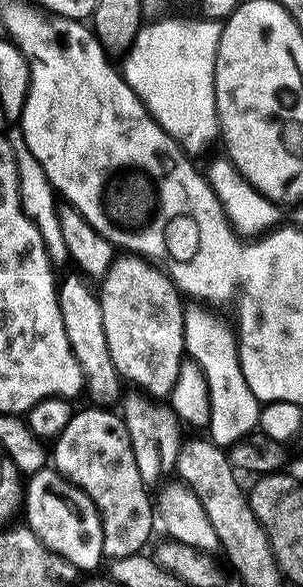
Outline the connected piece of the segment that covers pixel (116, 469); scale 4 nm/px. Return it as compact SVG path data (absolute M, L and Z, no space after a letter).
M91 408L92 410L79 410L77 409L73 413L72 417L67 419L63 423L60 435L56 438L56 451L51 451L50 458L54 461L55 469L59 470L64 477L70 479L73 484L78 488L82 488L86 492L86 496L90 496L90 500L94 505L96 505L96 511L100 514L100 524L102 526L102 540L104 541L104 558L108 560L115 560L117 558L125 558L131 554L139 555L141 553L140 549L148 542L148 537L152 534L152 510L154 514L154 502L148 499L148 492L150 492L149 487L144 484L142 474L139 472L138 464L136 463L136 453L132 447L132 437L130 432L126 428L123 417L119 413L113 412L108 408Z

